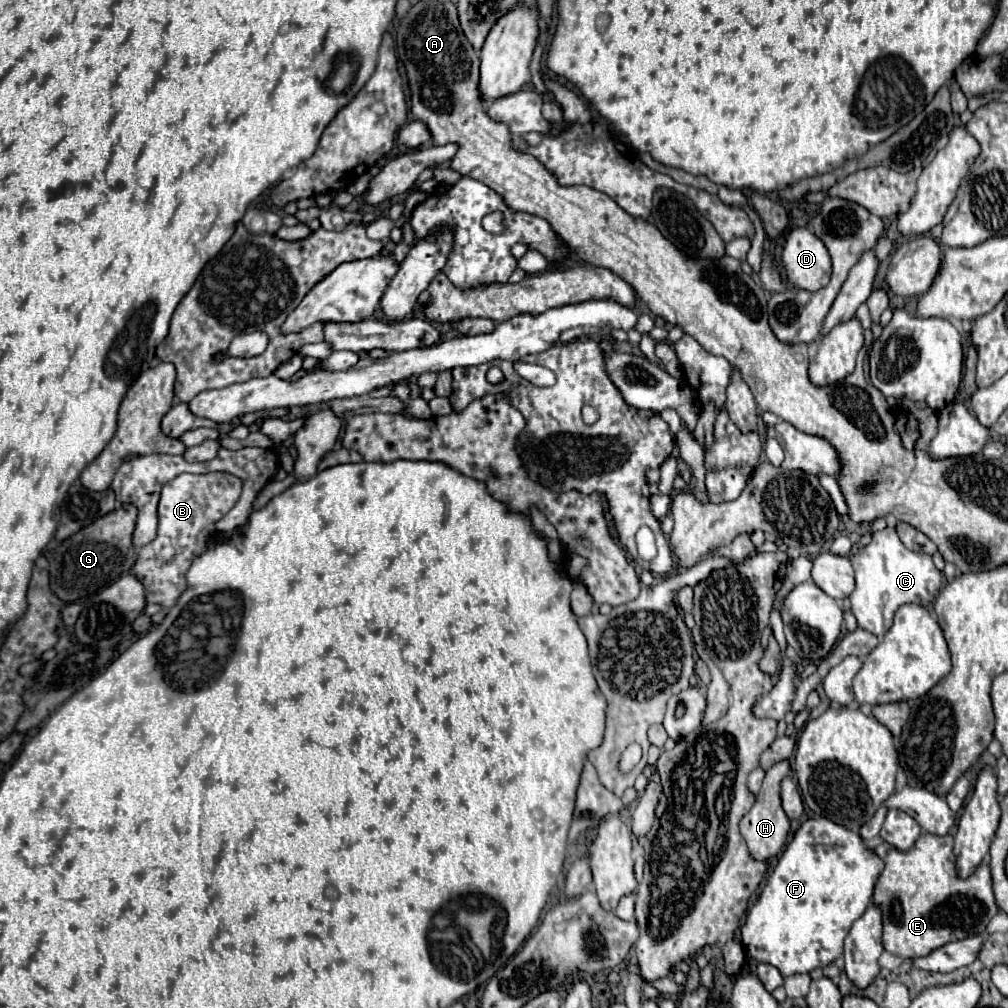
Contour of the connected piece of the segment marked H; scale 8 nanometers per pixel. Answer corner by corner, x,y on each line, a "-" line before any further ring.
783,759
783,761
777,761
767,773
765,773
765,779
763,779
763,787
761,787
761,793
757,795
757,801
755,805
751,807
751,811
741,819
741,835
743,839
747,841
749,845
749,851
755,859
769,859
769,857
775,857
779,855
779,851
783,849
785,841
787,841
787,835
789,835
789,819
781,807
781,797
779,797
779,791
781,791
781,779
787,777
791,773
791,763
789,759

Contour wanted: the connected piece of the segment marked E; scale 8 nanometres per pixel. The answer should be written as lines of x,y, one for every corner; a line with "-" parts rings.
923,833
907,851
899,851
889,843
881,843
871,851
885,863
875,885
873,903
879,905
883,913
883,947
893,955
903,959
925,957
945,943
985,933
989,909
991,919
999,913
987,863
981,863
967,879
957,877
951,835
939,837

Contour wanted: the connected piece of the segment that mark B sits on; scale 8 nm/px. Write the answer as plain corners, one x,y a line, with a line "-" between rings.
183,473
163,487
157,537
151,543
139,547
137,561
133,565
133,575
143,581
147,603
157,603
165,609
175,605
187,587
185,573
189,565
205,551
207,543
215,535
215,521
237,503
241,487
243,481
239,481
239,477
231,477
231,473

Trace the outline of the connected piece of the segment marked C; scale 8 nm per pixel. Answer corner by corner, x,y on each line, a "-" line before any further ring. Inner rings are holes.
885,527
883,531
875,531
871,543
863,547
857,555
851,555
851,563
855,569
855,591
849,595
851,611
857,617
861,629
871,631
879,639
893,625
893,611
903,603
915,605
931,605
941,589
943,575
935,569
933,559
925,553
913,553
903,547
895,529

